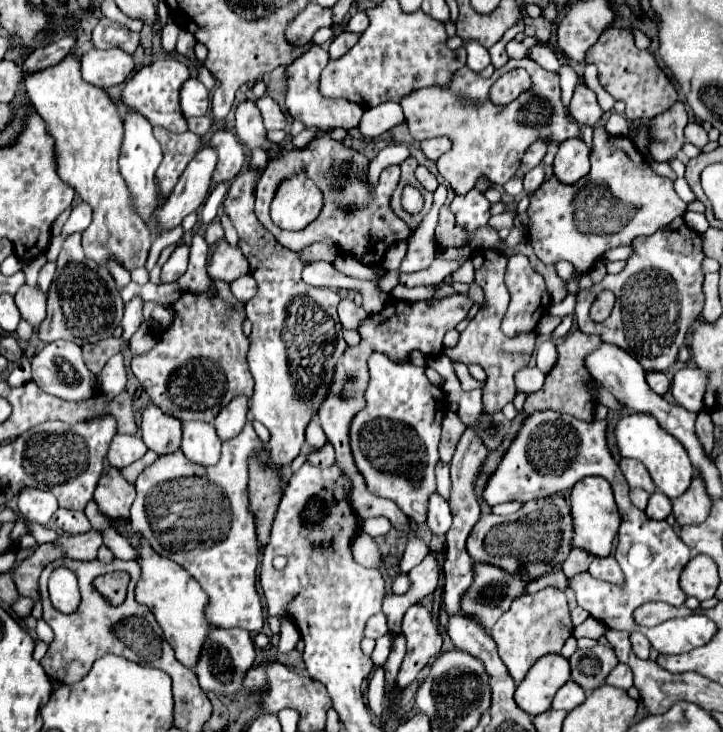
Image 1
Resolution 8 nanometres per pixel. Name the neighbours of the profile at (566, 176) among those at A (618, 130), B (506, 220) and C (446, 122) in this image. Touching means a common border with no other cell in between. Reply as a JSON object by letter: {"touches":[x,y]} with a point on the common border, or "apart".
{"A":"apart","B":"apart","C":{"touches":[568,138]}}

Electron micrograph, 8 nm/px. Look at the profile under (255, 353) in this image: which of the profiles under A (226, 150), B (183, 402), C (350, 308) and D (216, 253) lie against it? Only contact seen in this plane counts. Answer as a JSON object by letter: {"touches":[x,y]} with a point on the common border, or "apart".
{"A":{"touches":[237,175]},"B":{"touches":[249,367]},"C":{"touches":[337,313]},"D":{"touches":[245,258]}}

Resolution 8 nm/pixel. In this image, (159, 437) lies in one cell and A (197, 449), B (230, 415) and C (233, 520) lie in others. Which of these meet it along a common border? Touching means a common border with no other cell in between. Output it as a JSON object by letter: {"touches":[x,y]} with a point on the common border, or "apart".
{"A":{"touches":[181,436]},"B":"apart","C":{"touches":[170,452]}}

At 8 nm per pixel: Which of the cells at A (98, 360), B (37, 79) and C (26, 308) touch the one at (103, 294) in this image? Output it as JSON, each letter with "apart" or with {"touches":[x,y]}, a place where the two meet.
{"A":{"touches":[96,340]},"B":{"touches":[86,256]},"C":{"touches":[46,313]}}

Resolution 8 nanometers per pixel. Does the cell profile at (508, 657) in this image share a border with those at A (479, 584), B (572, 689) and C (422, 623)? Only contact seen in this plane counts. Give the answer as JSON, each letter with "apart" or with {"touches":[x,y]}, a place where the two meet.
{"A":{"touches":[504,612]},"B":"apart","C":"apart"}

